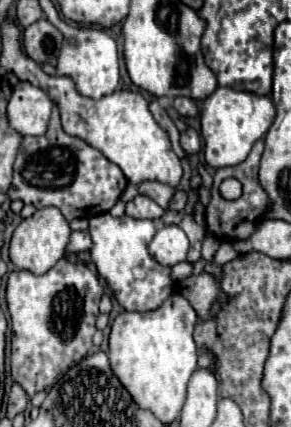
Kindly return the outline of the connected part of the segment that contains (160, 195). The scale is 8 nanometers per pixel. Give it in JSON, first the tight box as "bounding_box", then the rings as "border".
{"bounding_box":[137,182,175,208],"border":[[[141,182],[137,186],[137,190],[139,190],[139,194],[155,200],[161,208],[167,208],[169,206],[169,200],[175,194],[175,188],[163,184],[163,182]]]}

